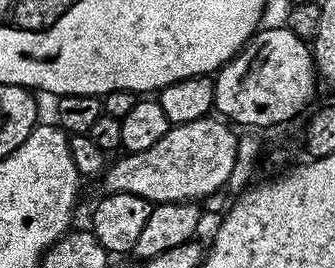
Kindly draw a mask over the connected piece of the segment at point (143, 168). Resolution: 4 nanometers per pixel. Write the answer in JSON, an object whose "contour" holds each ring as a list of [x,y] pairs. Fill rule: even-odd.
{"contour":[[[211,115],[203,116],[202,118],[198,118],[194,122],[186,122],[185,124],[173,124],[169,127],[169,130],[166,135],[162,138],[158,138],[158,142],[154,142],[154,146],[150,146],[150,150],[138,150],[137,152],[130,152],[124,155],[121,155],[119,158],[121,160],[116,160],[107,165],[104,170],[104,174],[102,177],[102,183],[104,183],[103,191],[105,193],[109,192],[125,192],[126,194],[134,194],[138,198],[142,198],[143,200],[147,200],[151,202],[153,205],[165,204],[166,202],[182,202],[183,200],[191,200],[193,202],[203,201],[203,196],[212,196],[215,194],[219,188],[223,189],[225,185],[227,185],[228,179],[230,178],[230,172],[234,170],[234,162],[236,161],[236,146],[237,146],[237,133],[232,133],[233,129],[229,127],[227,123],[223,119],[215,118],[216,120],[212,120],[213,117]]]}

